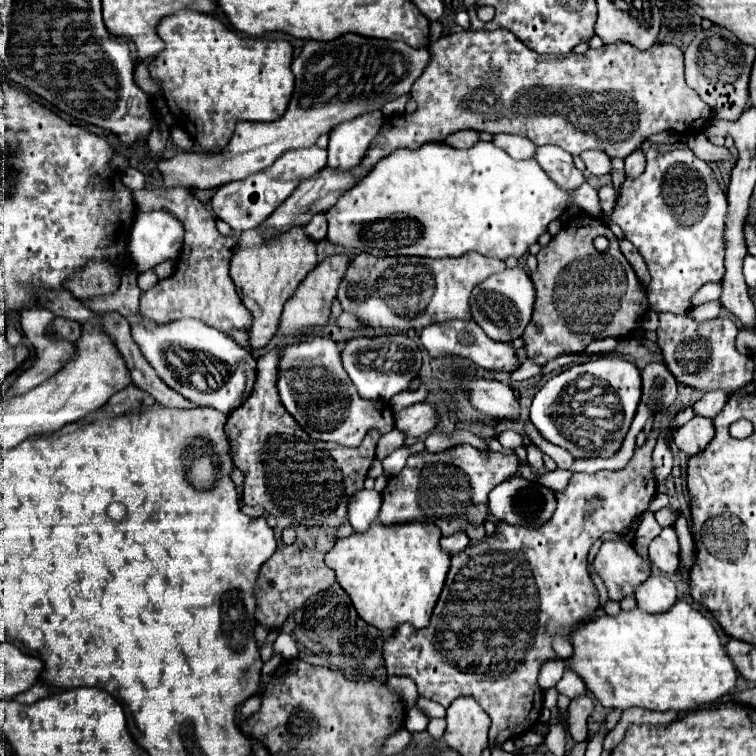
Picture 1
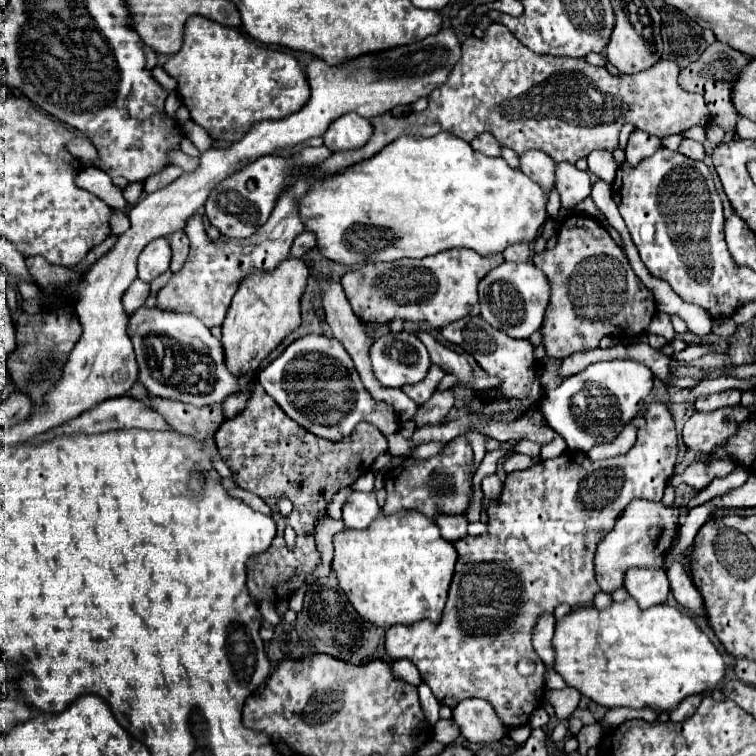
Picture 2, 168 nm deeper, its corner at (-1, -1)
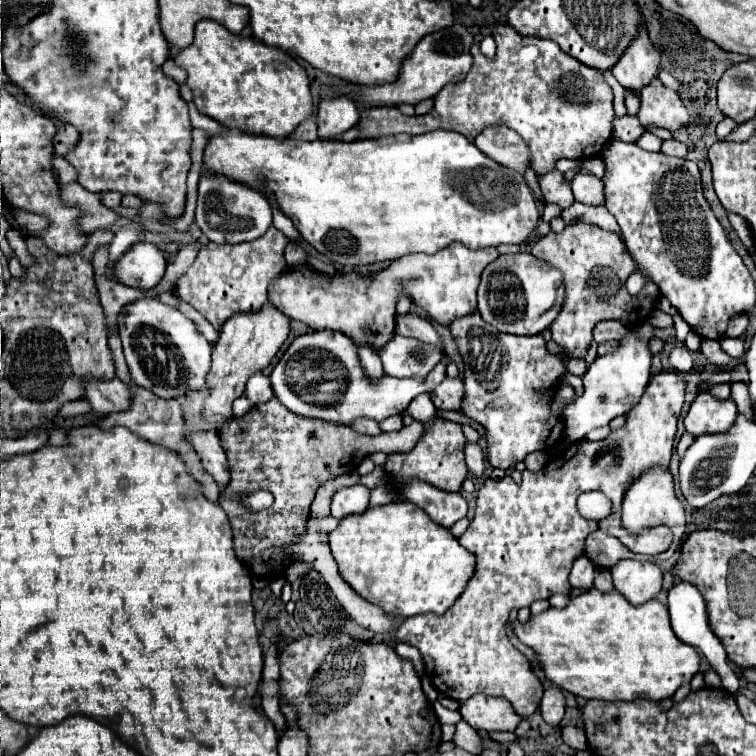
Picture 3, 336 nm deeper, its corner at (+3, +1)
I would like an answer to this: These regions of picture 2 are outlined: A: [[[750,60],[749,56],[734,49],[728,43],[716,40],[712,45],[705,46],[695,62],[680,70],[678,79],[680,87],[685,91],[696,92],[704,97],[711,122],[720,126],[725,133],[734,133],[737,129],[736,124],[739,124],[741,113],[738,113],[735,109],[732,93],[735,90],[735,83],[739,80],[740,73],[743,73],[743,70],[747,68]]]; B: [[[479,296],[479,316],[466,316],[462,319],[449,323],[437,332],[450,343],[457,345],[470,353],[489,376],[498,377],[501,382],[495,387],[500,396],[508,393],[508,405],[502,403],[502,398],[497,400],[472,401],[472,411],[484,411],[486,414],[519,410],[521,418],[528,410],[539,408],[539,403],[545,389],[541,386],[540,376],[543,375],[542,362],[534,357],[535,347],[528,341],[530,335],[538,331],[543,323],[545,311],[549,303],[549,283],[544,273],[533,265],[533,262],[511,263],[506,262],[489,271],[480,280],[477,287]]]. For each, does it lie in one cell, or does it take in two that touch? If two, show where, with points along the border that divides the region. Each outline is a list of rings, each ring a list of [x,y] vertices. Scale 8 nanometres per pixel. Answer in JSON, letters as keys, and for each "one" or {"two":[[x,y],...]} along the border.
{"A":"one","B":{"two":[[479,316],[497,330],[513,338],[525,338],[527,340]]}}

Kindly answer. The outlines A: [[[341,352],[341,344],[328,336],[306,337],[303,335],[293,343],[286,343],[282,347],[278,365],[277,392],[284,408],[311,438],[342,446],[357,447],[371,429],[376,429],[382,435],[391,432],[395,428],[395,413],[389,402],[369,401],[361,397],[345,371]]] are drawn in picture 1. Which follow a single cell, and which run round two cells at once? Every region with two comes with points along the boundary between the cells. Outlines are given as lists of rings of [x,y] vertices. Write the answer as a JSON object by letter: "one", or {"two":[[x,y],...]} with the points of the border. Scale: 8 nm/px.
{"A":"one"}

